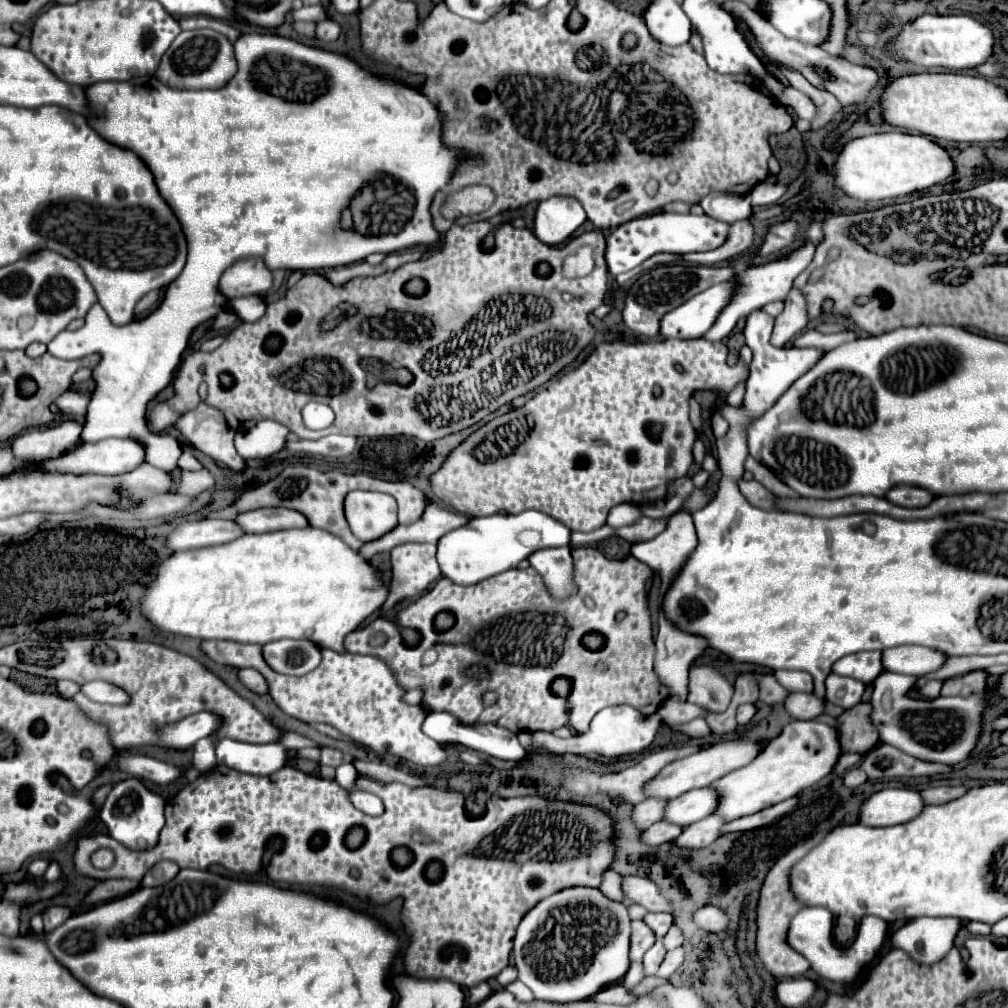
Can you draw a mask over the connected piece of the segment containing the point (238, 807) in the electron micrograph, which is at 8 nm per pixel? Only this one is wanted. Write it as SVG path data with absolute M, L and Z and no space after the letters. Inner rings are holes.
M217 765L215 769L199 775L193 783L189 783L187 787L183 787L173 801L167 803L167 823L161 831L161 837L159 837L159 843L149 849L149 851L131 851L127 847L123 847L121 843L117 843L115 839L111 839L109 835L93 835L93 837L83 837L77 845L77 851L75 851L75 867L79 873L87 875L87 877L93 877L97 881L103 881L103 879L121 879L121 877L127 877L127 879L135 879L135 881L141 881L141 877L159 861L163 859L169 859L169 861L175 861L181 869L189 867L189 869L207 869L209 865L213 863L219 863L223 865L227 871L235 873L235 875L245 875L245 877L255 877L255 873L261 869L261 861L263 861L263 855L267 851L267 845L271 839L279 837L283 841L281 849L275 851L271 855L271 861L267 865L267 877L271 881L275 881L277 885L325 885L325 887L341 887L341 889L349 889L355 897L359 899L367 899L371 903L377 903L377 905L385 905L389 903L391 899L395 897L403 897L403 925L407 929L407 937L409 937L409 945L403 953L403 961L405 961L405 967L407 967L407 973L417 977L417 979L449 979L449 981L455 981L459 983L461 987L475 987L483 981L489 981L493 977L499 975L501 969L507 967L509 963L509 953L513 949L513 937L515 937L515 929L519 925L519 921L523 919L523 915L533 907L537 905L541 899L561 891L561 889L567 889L567 887L573 887L573 885L585 885L585 887L599 887L601 881L603 881L603 873L611 867L611 863L615 861L615 853L617 853L617 847L615 847L615 827L613 827L613 817L599 809L599 807L593 807L593 805L583 805L583 803L571 803L571 801L551 801L551 799L543 799L539 795L527 795L527 797L513 797L513 799L501 799L501 797L491 797L487 799L487 809L481 817L467 817L467 811L465 811L465 801L463 797L459 797L459 793L455 791L441 791L437 787L409 787L409 785L403 785L403 783L379 783L375 779L369 779L369 777L359 777L357 781L359 785L363 785L365 791L377 795L381 801L383 801L383 815L379 817L371 817L371 815L365 815L361 813L359 809L355 809L347 797L347 793L337 785L337 781L331 781L331 779L321 779L321 777L313 777L313 775L307 775L295 767L283 767L281 771L269 775L269 777L253 777L253 775L247 775L247 773L235 773L233 769L225 767L225 765ZM351 827L363 827L365 829L365 841L361 847L357 849L347 849L345 847L345 835ZM101 847L107 847L115 853L115 865L111 869L93 869L91 865L91 855L93 851L101 849ZM397 847L405 847L409 851L409 859L407 861L395 861L393 859L393 851ZM557 849L565 849L565 855L567 855L567 849L573 849L573 857L553 857L553 853L557 853ZM351 869L357 869L359 871L359 877L353 877L351 875Z

